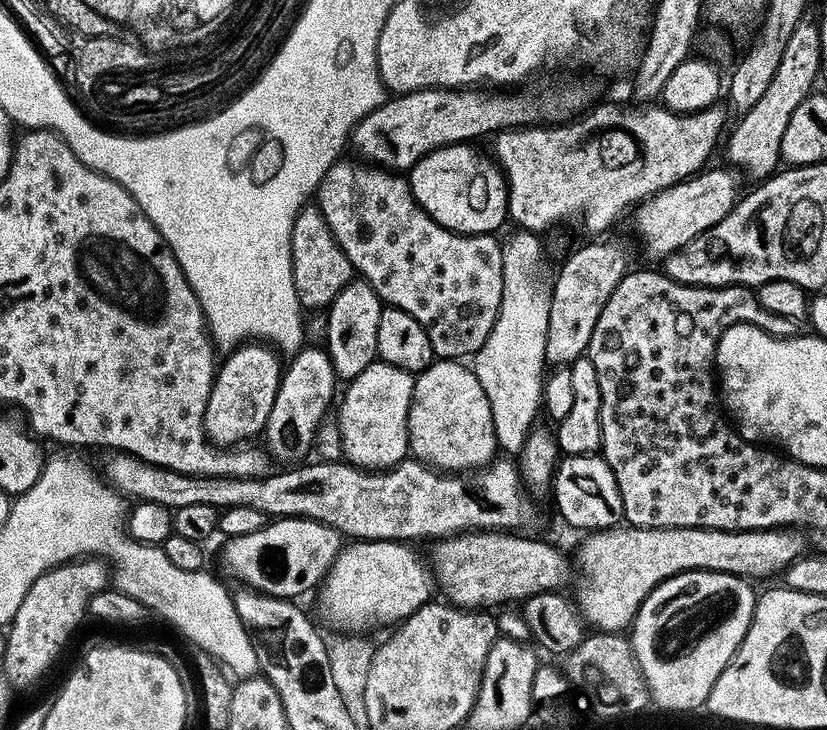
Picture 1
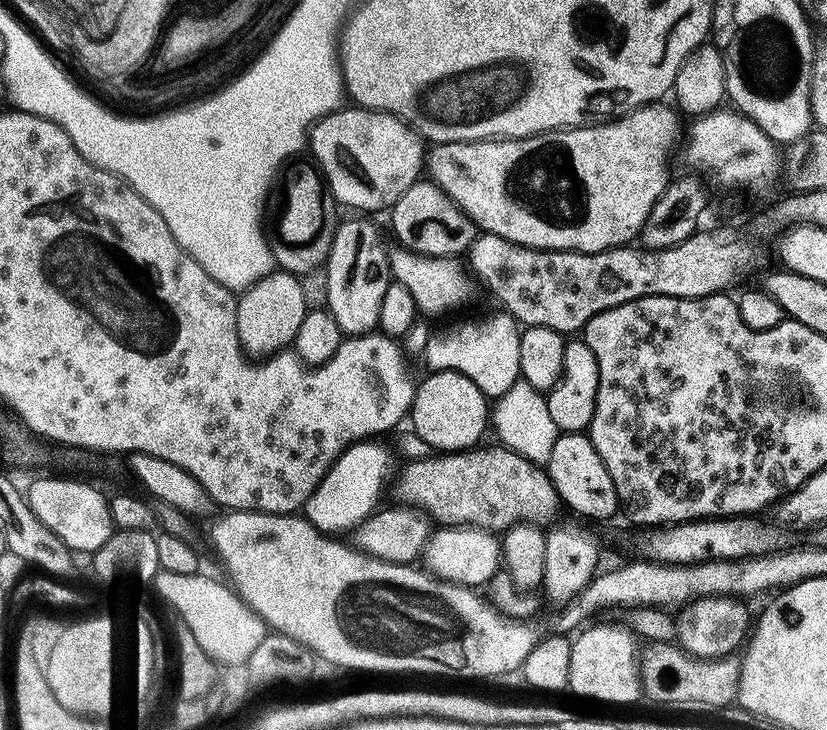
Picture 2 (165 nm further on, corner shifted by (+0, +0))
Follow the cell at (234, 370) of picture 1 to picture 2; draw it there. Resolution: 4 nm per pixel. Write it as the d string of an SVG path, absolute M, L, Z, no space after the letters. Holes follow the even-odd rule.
M283 270L267 272L258 282L243 289L236 302L236 333L240 347L252 358L267 358L283 352L295 341L302 318L310 311L301 277Z

